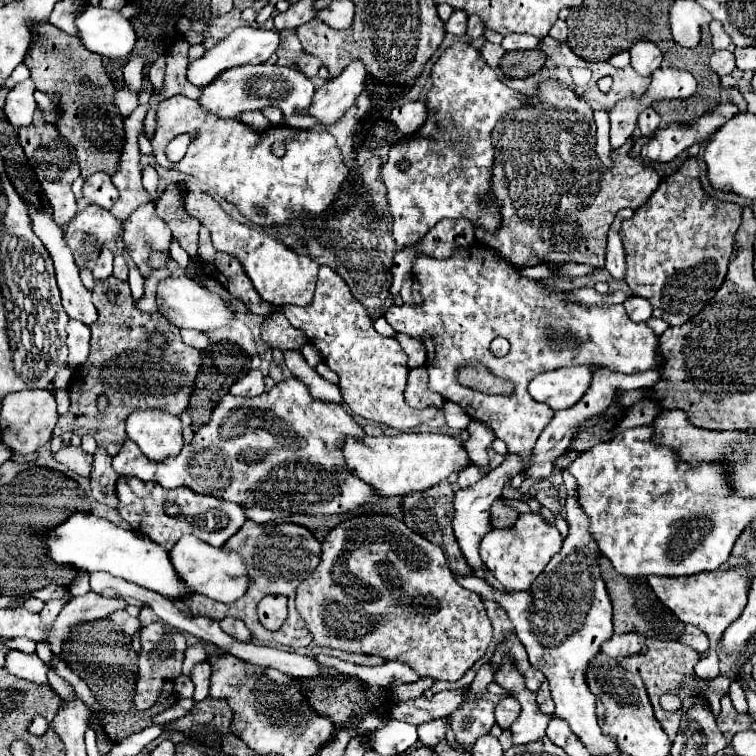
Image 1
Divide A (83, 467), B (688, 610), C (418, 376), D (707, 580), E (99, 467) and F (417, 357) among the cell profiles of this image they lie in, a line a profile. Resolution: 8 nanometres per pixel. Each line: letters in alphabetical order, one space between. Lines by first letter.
A
B D
C
E
F

